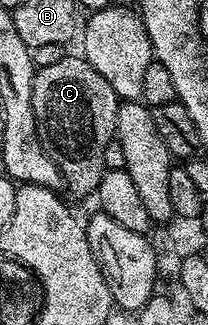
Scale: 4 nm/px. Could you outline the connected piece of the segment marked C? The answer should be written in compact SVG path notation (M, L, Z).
M65 54L62 61L54 61L54 65L46 65L37 70L34 77L32 108L40 144L46 149L56 168L64 174L65 184L69 188L72 186L80 195L91 196L100 186L106 170L104 154L106 145L116 134L116 114L121 100L116 98L114 89L110 89L106 77L102 77L102 73L98 73L88 64L87 59L76 55Z

